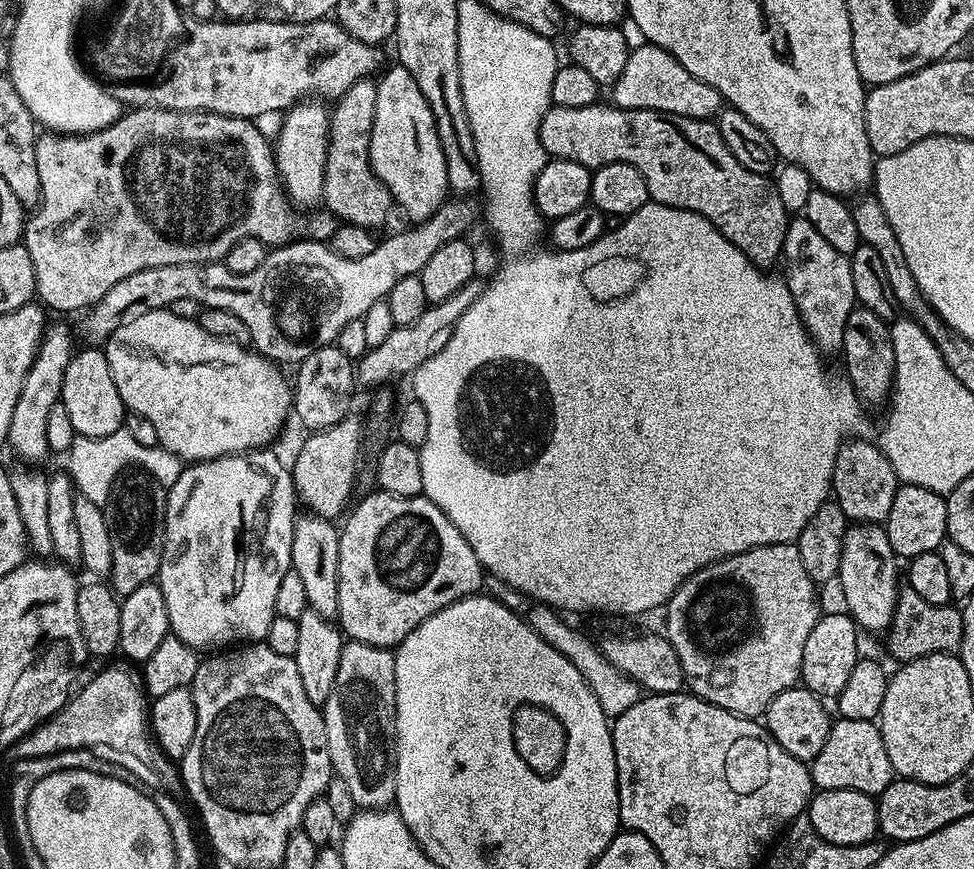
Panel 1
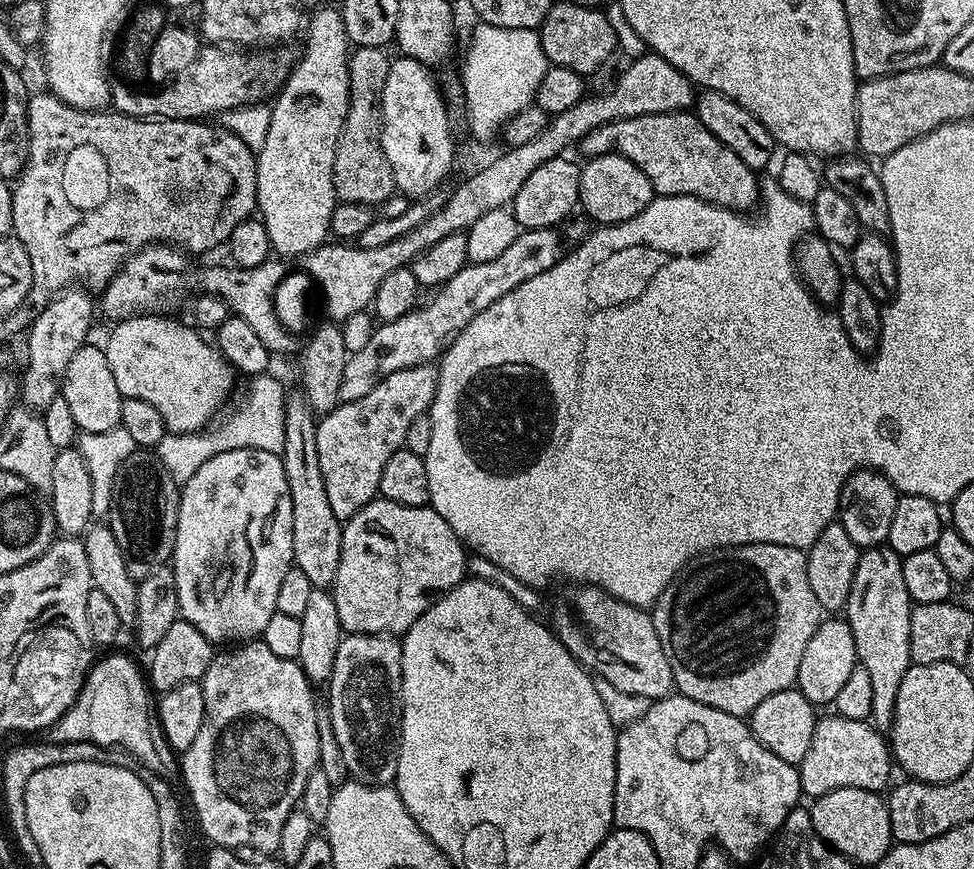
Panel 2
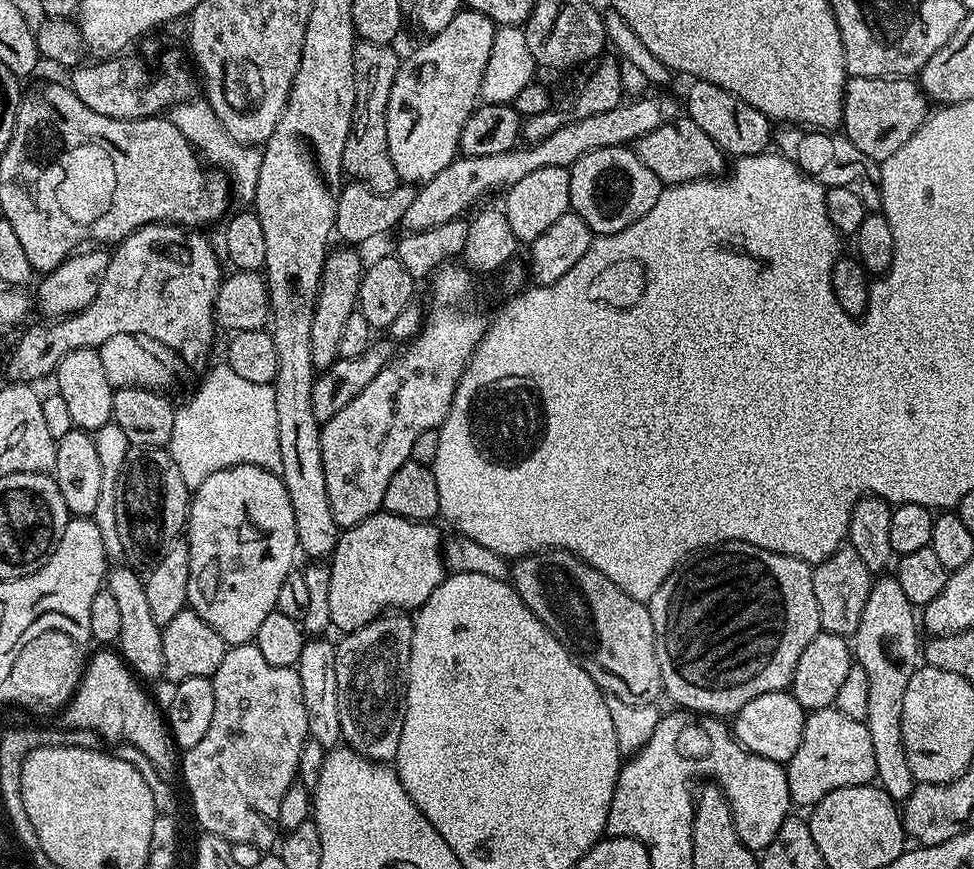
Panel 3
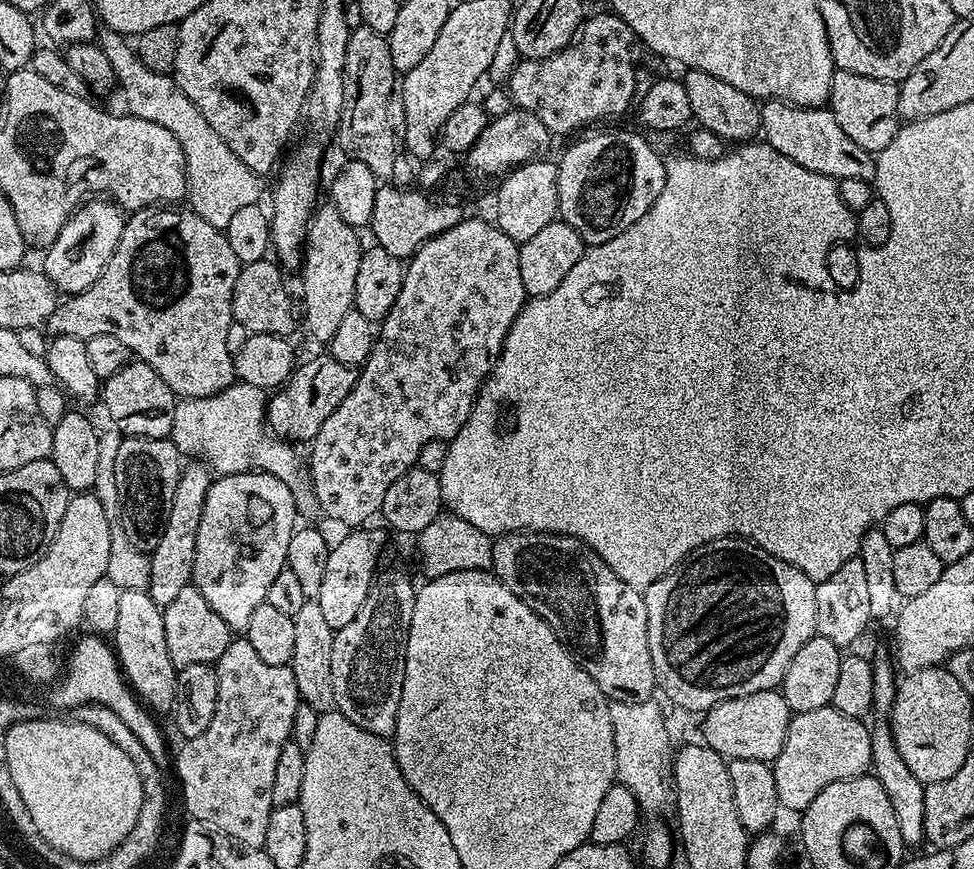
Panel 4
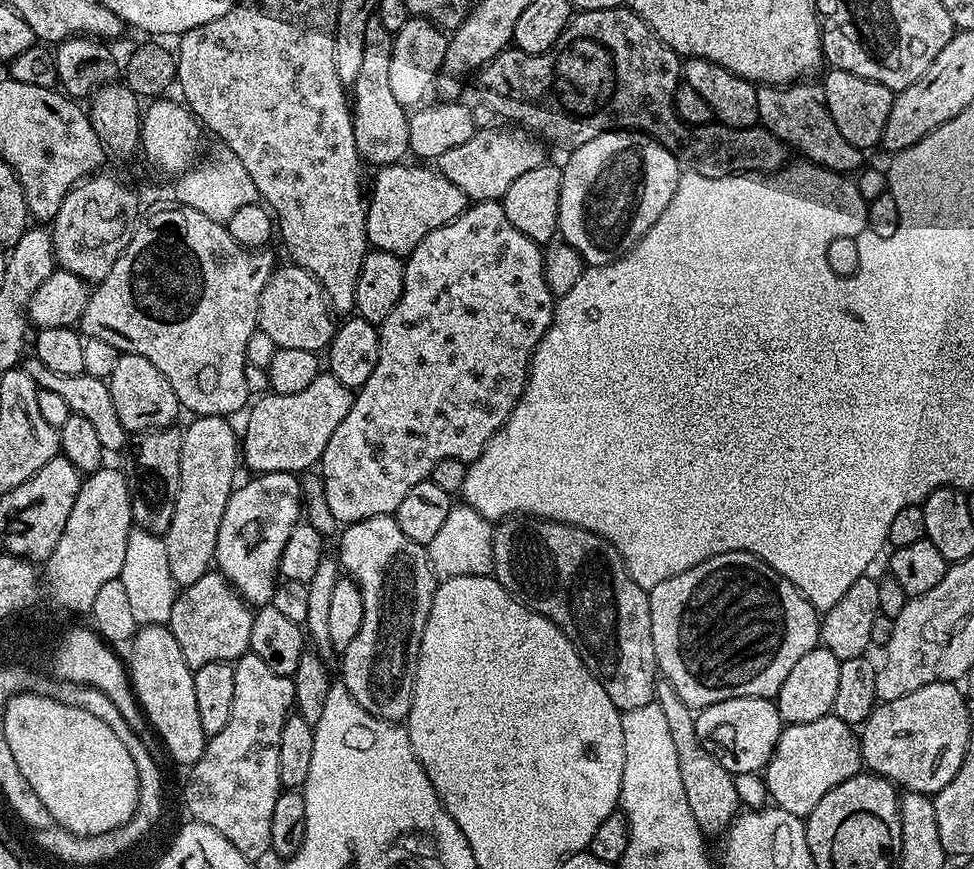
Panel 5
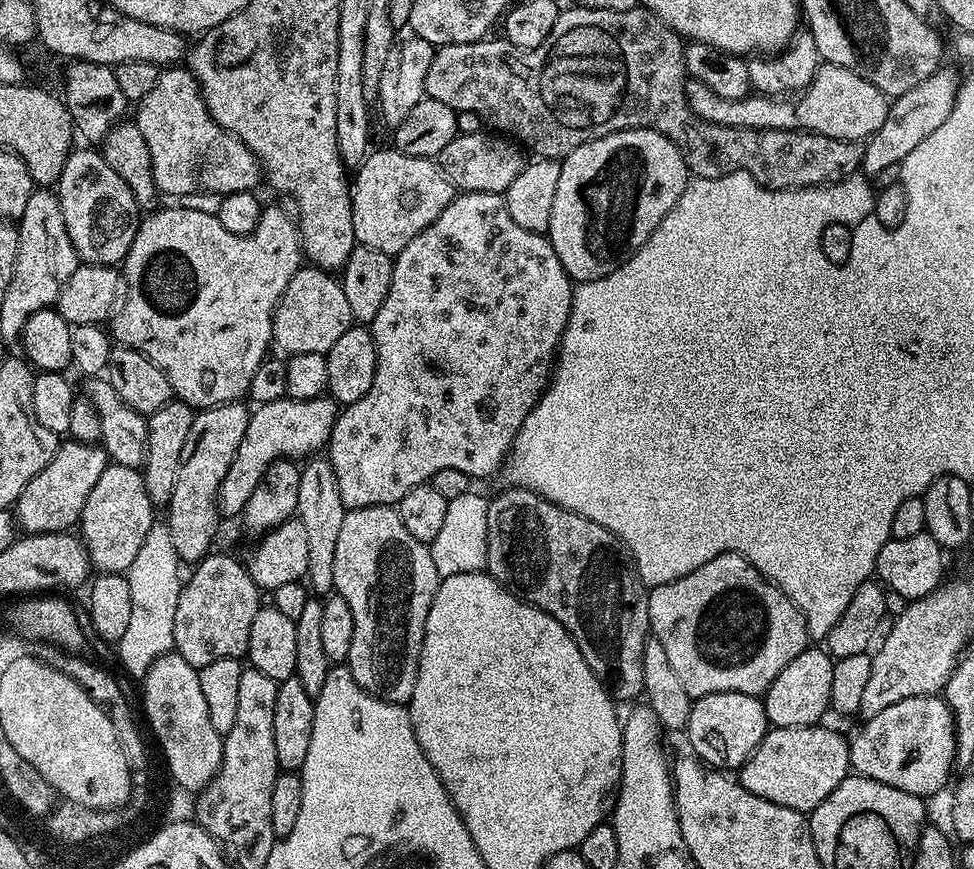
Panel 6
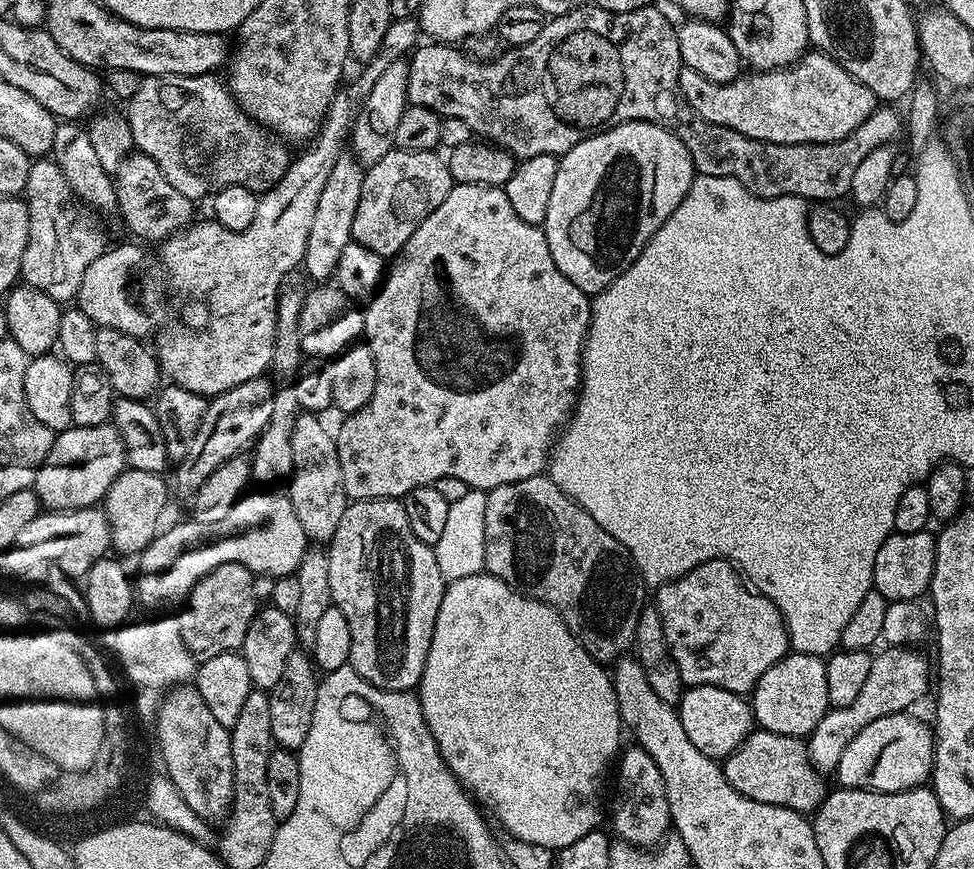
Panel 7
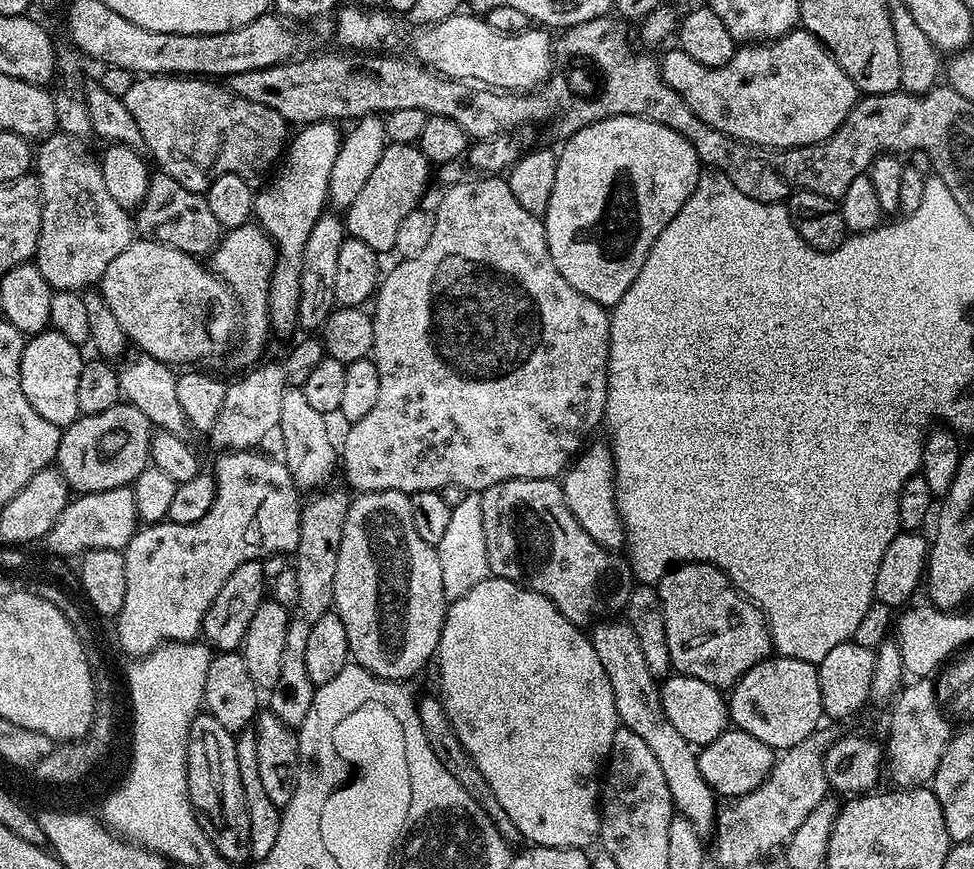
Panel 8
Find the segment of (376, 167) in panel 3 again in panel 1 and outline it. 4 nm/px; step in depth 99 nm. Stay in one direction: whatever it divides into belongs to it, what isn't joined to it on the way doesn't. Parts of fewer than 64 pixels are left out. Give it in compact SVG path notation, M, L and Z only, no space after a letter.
M369 78L354 82L346 94L331 105L328 117L328 153L326 154L326 174L324 175L324 195L322 204L337 221L380 230L388 220L388 211L393 211L394 201L386 186L376 177L370 166L370 130L374 130L374 102L378 102L376 80Z

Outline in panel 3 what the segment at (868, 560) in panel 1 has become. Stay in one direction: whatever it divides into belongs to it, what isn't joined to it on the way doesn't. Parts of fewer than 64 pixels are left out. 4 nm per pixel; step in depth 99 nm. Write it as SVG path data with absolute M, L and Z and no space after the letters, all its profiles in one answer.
M884 574L873 579L861 621L858 622L854 635L854 660L862 666L862 670L866 670L866 678L870 681L870 702L863 722L870 730L870 742L874 745L875 783L897 802L903 802L918 787L918 781L914 778L910 762L906 758L906 746L902 742L902 698L906 698L906 686L915 674L922 656L922 640L916 637L916 628L918 632L917 609L910 602L910 598L906 598L902 586L898 586L895 575Z

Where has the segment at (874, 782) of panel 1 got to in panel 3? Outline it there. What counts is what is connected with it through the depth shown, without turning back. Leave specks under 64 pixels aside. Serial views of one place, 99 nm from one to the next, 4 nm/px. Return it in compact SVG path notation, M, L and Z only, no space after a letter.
M835 706L805 715L802 746L786 765L793 805L817 804L823 796L846 786L871 784L876 778L874 745L862 720L846 718Z

